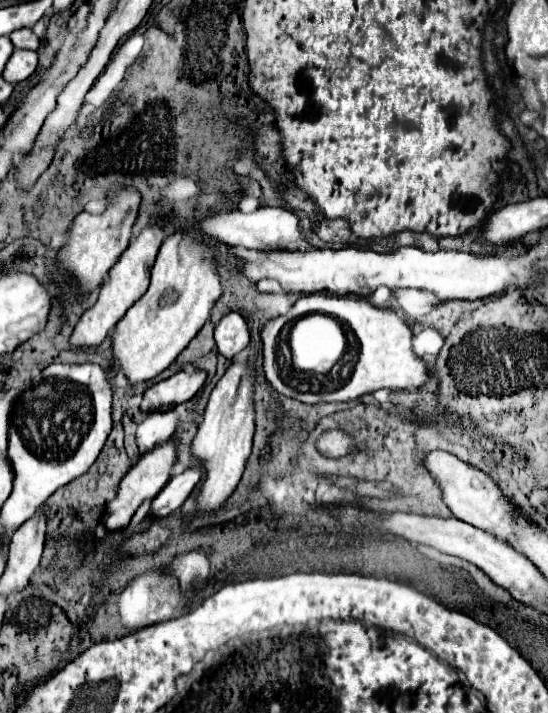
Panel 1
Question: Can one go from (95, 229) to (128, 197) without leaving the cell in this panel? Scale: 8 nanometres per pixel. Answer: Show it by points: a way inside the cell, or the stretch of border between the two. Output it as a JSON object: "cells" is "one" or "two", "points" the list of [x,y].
{"cells":"one","points":[[109,213]]}

